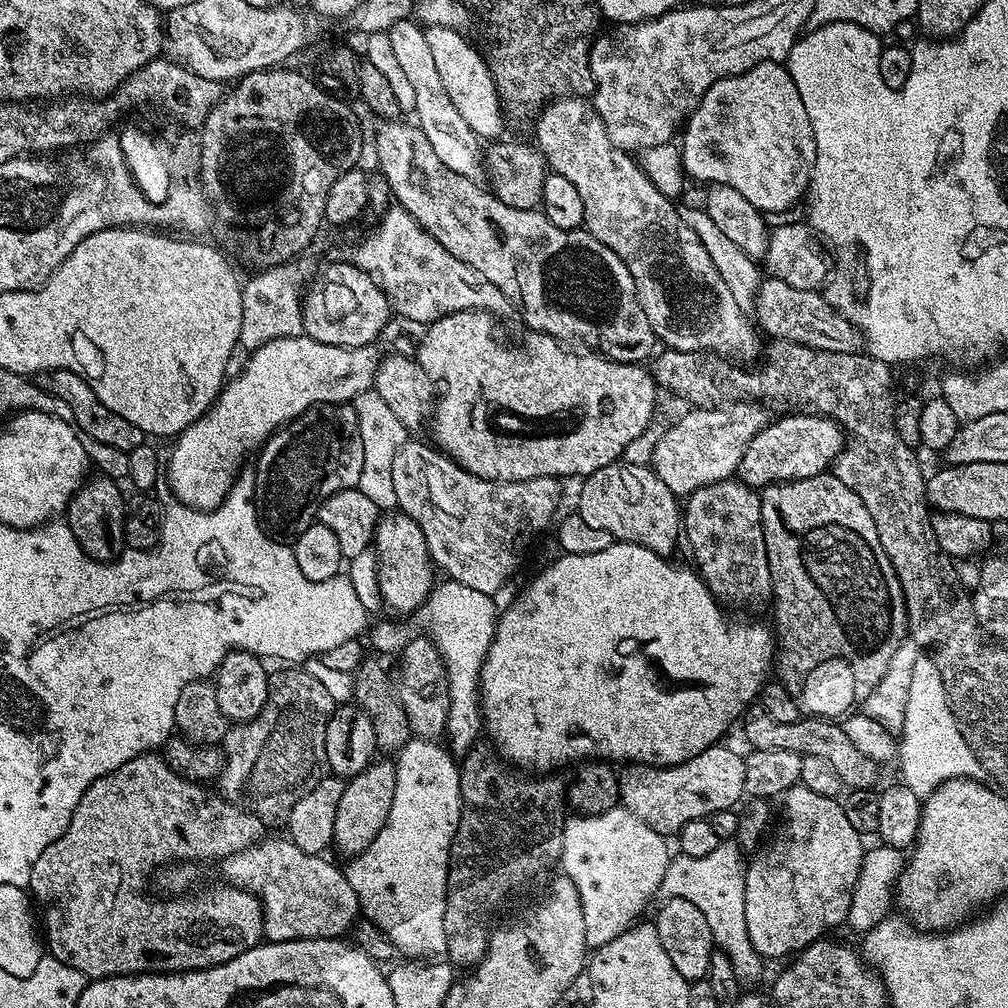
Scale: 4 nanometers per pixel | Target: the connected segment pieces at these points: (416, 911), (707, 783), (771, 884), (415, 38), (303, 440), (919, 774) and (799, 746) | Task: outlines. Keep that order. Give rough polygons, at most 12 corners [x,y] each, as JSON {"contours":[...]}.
{"contours":[[[399,765],[346,875],[401,957],[441,955],[460,769]],[[707,748],[619,773],[620,804],[661,834],[735,809],[741,753]],[[798,783],[744,869],[746,934],[795,957],[847,921],[866,851]],[[424,28],[387,33],[415,123],[454,174],[479,181],[481,141],[458,114]],[[351,403],[319,404],[256,460],[256,516],[288,542],[359,485]],[[917,655],[899,779],[922,798],[984,776],[931,655]],[[742,717],[752,750],[826,758],[845,789],[873,787],[878,765],[828,718]]]}

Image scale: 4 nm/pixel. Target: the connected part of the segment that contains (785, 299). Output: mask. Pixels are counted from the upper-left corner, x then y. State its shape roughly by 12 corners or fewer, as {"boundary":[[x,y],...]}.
{"boundary":[[764,278],[754,320],[772,340],[861,351],[819,291]]}

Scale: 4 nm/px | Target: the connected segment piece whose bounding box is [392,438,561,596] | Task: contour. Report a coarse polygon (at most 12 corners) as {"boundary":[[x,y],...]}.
{"boundary":[[435,447],[394,458],[396,508],[447,579],[492,596],[560,504]]}

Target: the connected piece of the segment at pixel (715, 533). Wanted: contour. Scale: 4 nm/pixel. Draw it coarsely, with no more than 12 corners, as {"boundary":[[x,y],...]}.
{"boundary":[[691,492],[682,536],[721,605],[772,599],[760,492]]}

